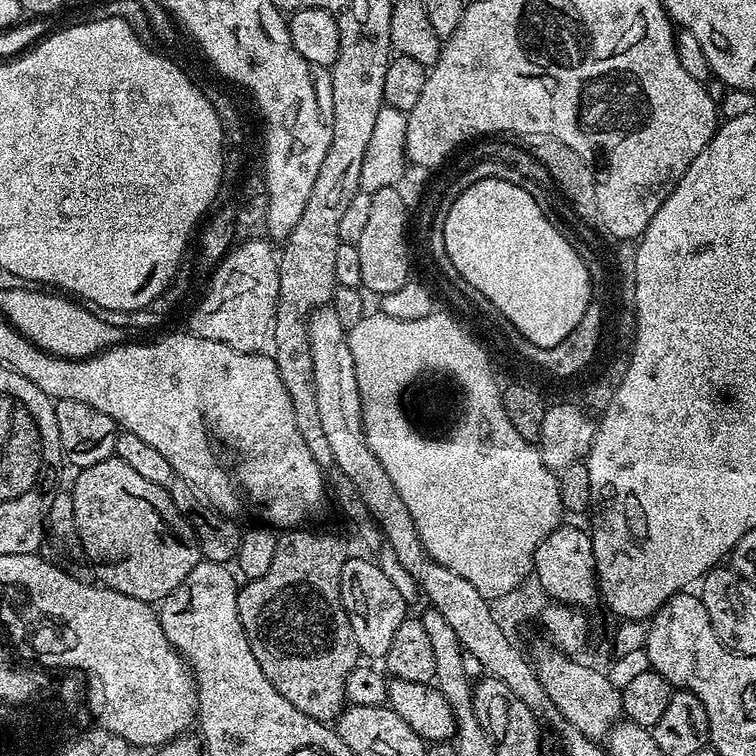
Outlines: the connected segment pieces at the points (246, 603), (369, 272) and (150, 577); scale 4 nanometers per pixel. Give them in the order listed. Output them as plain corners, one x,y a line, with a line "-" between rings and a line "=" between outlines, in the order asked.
297,526
279,533
278,550
274,550
270,570
266,570
262,578
247,581
238,591
240,621
250,642
250,650
254,650
258,666
262,666
262,674
270,678
274,690
278,690
286,702
298,706
302,714
325,722
335,721
344,711
346,678
362,660
340,589
342,566
349,558
350,552
342,537
332,532
311,532
308,526
=
377,187
370,198
370,215
366,217
366,227
362,238
355,244
358,250
358,258
362,258
362,285
365,289
376,292
377,297
390,294
390,290
399,290
406,286
405,273
408,273
408,261
404,257
404,204
400,204
399,187
=
115,454
102,462
94,462
94,466
79,469
75,475
76,481
70,485
74,502
74,526
78,530
80,545
84,547
87,563
92,563
96,571
95,579
103,587
113,588
130,598
145,600
151,605
162,602
202,559
198,538
186,518
174,506
168,489
154,486
154,482
141,478

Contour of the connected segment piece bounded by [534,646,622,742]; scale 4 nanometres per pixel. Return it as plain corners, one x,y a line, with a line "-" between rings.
545,646
534,656
535,670
542,682
542,690
550,694
550,702
577,730
582,730
586,738
597,742
607,737
608,731
621,719
621,689
615,688
608,681
603,671
591,668
588,664
579,664
579,659
569,653

